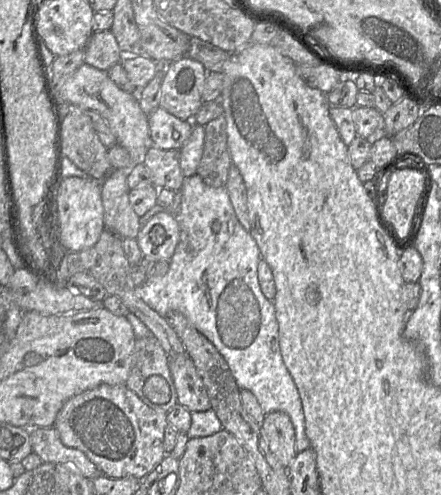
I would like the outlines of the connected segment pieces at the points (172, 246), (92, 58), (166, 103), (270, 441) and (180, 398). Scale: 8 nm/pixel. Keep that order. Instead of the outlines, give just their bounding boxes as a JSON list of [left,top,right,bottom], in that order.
[[137,211,180,261],[84,30,127,71],[160,56,207,120],[261,411,297,468],[169,353,211,412]]

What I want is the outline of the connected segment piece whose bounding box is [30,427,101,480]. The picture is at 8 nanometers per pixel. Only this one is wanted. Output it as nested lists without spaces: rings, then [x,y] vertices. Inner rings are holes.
[[[54,427],[30,429],[32,451],[42,462],[72,463],[79,473],[89,479],[101,475],[96,465],[80,450],[65,446]]]

